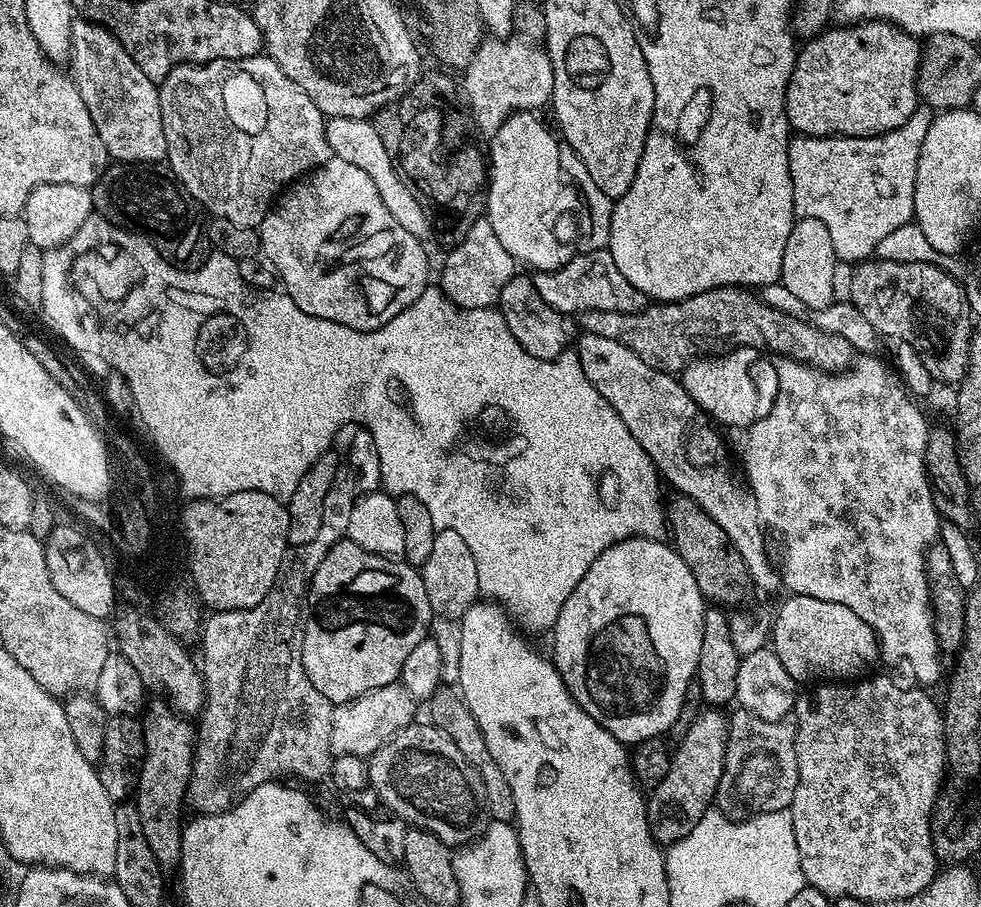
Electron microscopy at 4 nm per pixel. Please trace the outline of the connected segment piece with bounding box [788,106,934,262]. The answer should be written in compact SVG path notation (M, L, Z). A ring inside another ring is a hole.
M918 106L902 126L883 136L796 134L789 139L788 157L796 215L817 219L826 226L837 261L869 259L882 238L913 223L918 154L922 142L926 142L933 115L933 109Z

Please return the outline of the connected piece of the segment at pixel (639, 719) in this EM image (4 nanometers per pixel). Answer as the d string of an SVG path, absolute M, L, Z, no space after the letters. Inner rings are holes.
M631 536L628 540L617 540L614 546L602 550L602 554L598 554L598 558L594 558L590 570L586 570L586 574L582 574L582 582L578 582L578 586L574 586L570 598L566 598L555 624L550 629L550 637L552 636L550 659L555 664L562 682L578 702L578 706L582 706L582 710L586 710L586 714L590 714L590 718L594 718L594 722L598 722L603 728L610 730L610 734L614 734L614 738L618 738L625 746L635 746L643 740L663 737L665 735L663 732L668 732L675 726L676 719L679 718L680 711L684 708L688 687L693 687L694 684L698 654L702 651L702 622L704 621L705 607L704 595L698 590L698 582L694 582L694 574L690 570L690 566L686 566L686 562L682 562L682 558L671 543L647 540L645 536Z

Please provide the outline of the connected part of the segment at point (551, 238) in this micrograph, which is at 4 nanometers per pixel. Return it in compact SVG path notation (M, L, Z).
M535 111L515 112L505 118L500 128L495 129L496 137L492 140L492 156L490 152L490 171L486 176L486 193L488 192L488 212L486 219L494 226L494 234L498 234L498 242L506 246L506 250L521 265L536 272L558 271L566 266L577 255L576 240L564 224L552 224L556 216L560 216L560 196L564 196L564 188L560 188L560 176L563 168L559 164L559 143L553 129L543 124Z

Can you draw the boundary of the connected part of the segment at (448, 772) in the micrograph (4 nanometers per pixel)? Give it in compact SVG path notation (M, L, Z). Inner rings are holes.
M431 722L420 723L409 724L397 736L393 736L390 742L386 742L386 746L367 757L369 785L378 794L381 805L395 819L403 820L405 825L413 828L423 828L432 836L437 836L443 844L467 845L470 840L468 831L471 830L476 815L482 812L482 778L478 770L474 770L474 766L470 766L466 758L462 758L462 750L454 746L452 739L443 730Z

